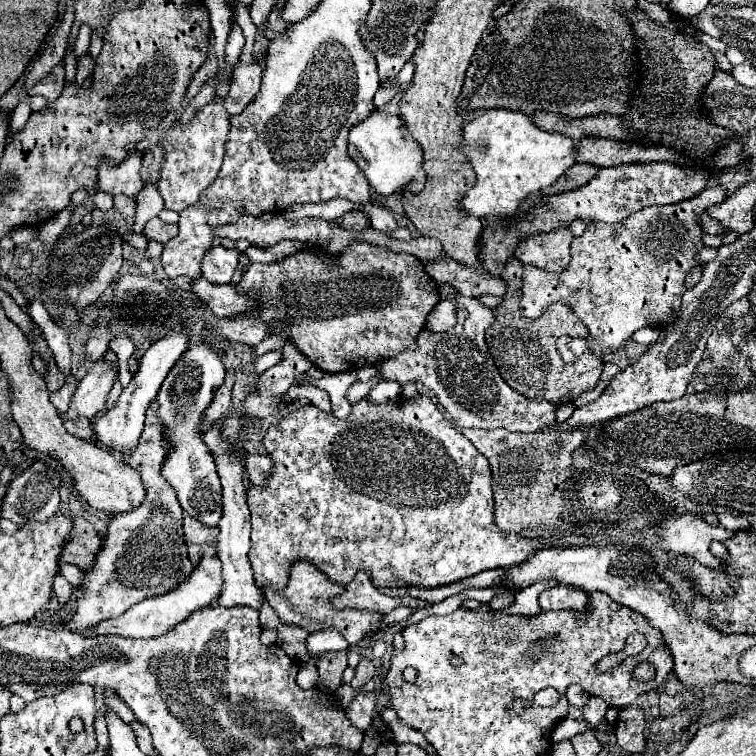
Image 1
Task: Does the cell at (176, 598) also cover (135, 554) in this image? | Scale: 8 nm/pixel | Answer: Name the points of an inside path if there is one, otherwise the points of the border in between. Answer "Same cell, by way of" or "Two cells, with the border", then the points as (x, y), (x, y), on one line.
Two cells, with the border (95, 628), (101, 621), (120, 617), (129, 607), (145, 600), (147, 597), (154, 597), (175, 589), (177, 585), (180, 585), (189, 577), (196, 564)

